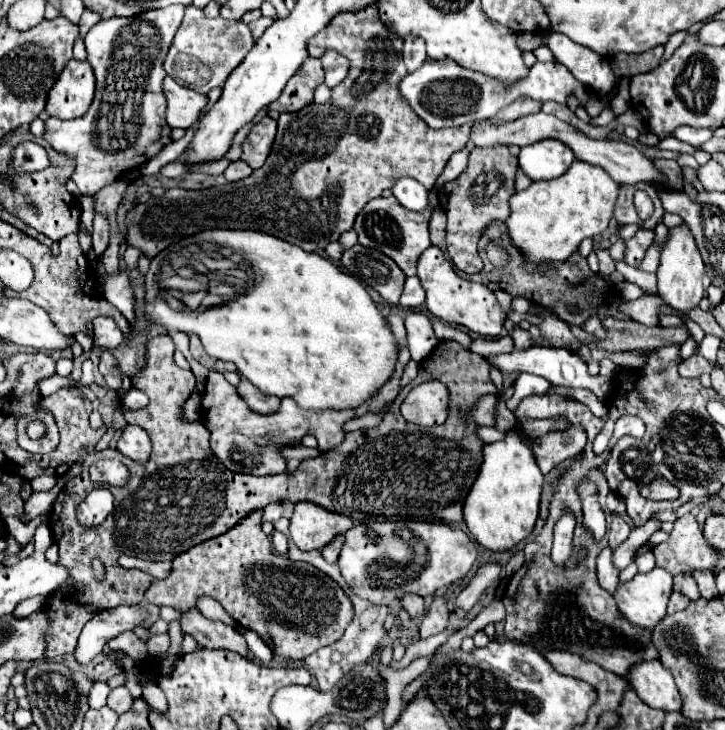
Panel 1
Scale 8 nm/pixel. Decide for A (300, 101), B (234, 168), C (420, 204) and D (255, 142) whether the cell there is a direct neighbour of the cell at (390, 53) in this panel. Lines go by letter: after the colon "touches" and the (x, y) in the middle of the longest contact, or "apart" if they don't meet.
A: touches (298, 110)
B: touches (240, 179)
C: touches (416, 181)
D: touches (271, 147)

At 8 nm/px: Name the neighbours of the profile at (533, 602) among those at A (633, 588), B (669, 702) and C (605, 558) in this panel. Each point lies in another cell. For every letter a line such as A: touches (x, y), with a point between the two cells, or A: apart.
A: touches (625, 619)
B: touches (640, 662)
C: touches (596, 574)

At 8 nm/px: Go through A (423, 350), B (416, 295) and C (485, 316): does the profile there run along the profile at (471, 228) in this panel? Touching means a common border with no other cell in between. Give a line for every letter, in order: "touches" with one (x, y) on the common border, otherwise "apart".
A: apart
B: apart
C: touches (452, 264)

